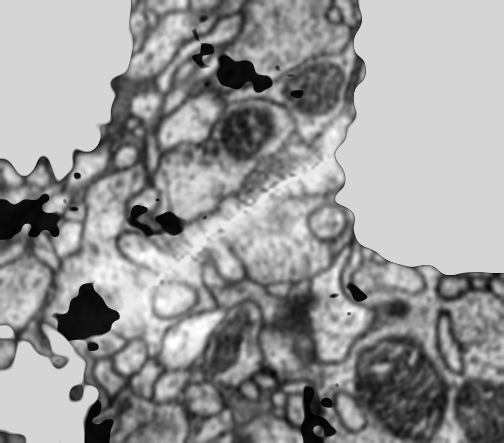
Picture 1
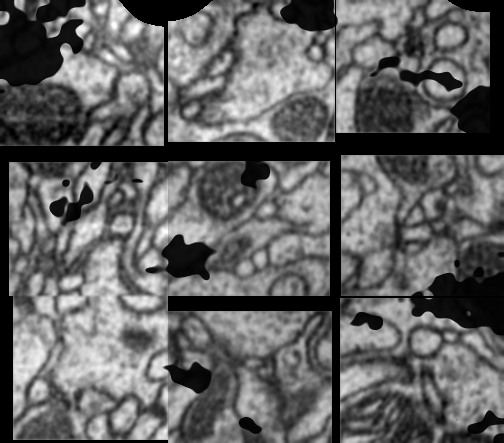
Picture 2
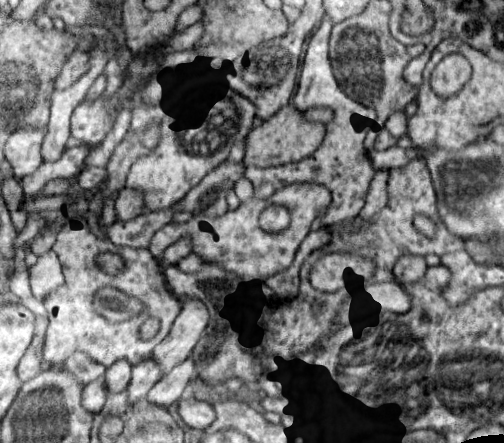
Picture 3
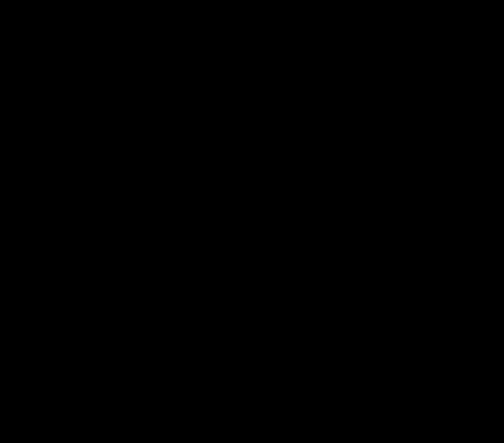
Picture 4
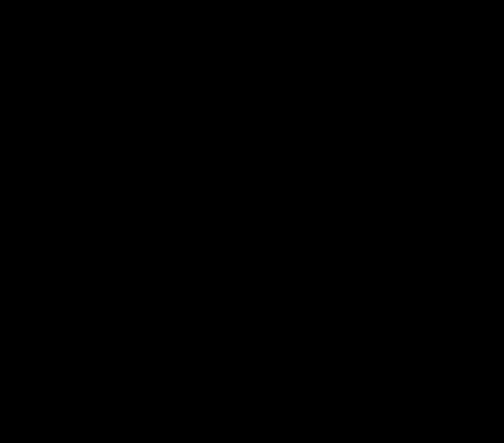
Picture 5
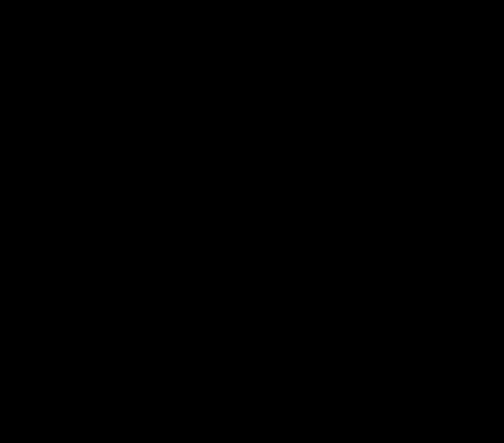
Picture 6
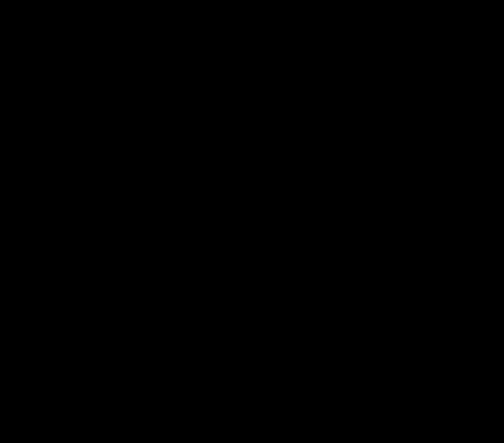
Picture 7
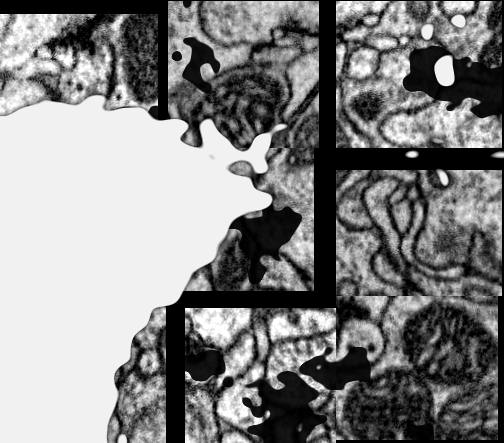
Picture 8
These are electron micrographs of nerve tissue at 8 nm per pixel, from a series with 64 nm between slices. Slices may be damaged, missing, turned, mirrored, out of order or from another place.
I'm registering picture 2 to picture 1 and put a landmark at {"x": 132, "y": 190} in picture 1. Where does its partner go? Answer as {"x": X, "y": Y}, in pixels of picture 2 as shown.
{"x": 128, "y": 255}

